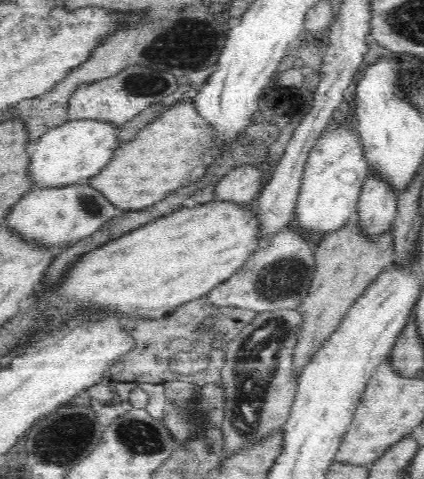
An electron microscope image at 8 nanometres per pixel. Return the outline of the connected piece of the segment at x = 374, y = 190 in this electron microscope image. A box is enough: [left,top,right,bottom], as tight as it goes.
[357,172,398,238]

